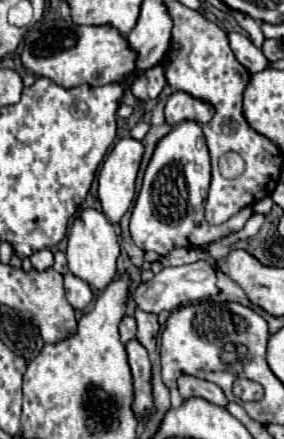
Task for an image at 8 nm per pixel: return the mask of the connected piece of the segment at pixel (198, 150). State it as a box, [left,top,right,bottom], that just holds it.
[131,121,253,255]

